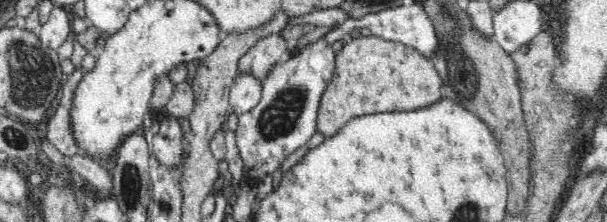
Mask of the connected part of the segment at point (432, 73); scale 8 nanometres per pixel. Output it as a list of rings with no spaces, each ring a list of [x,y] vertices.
[[[374,34],[352,38],[336,54],[333,78],[321,97],[316,130],[331,138],[345,122],[365,114],[411,111],[431,106],[441,100],[444,82],[433,61],[427,60],[413,46],[385,40]]]

